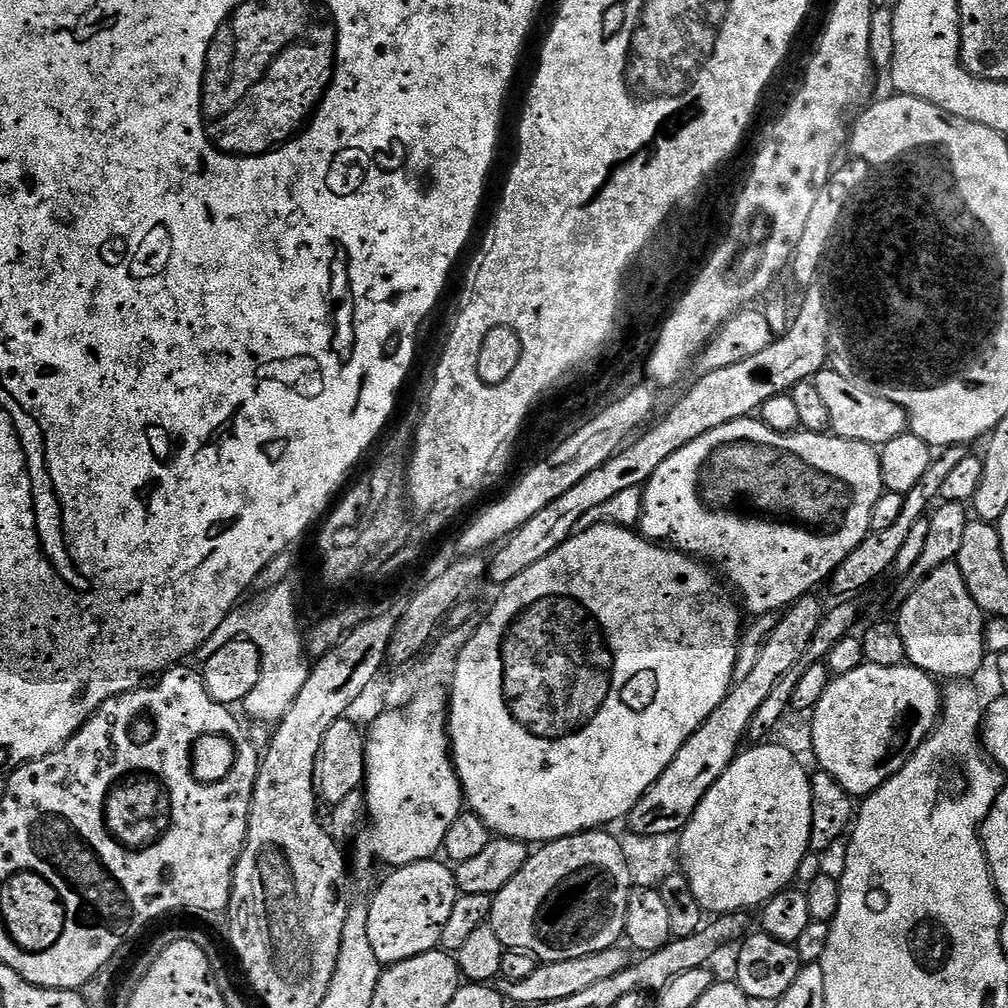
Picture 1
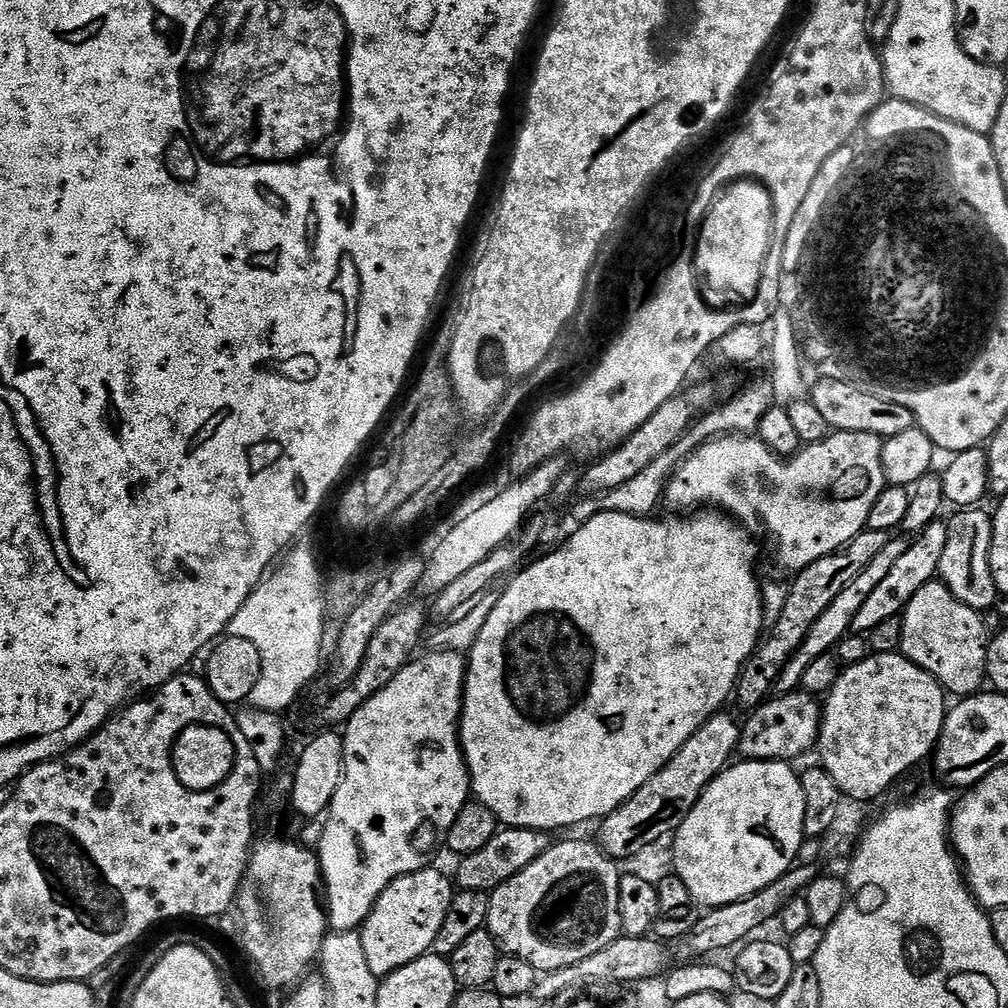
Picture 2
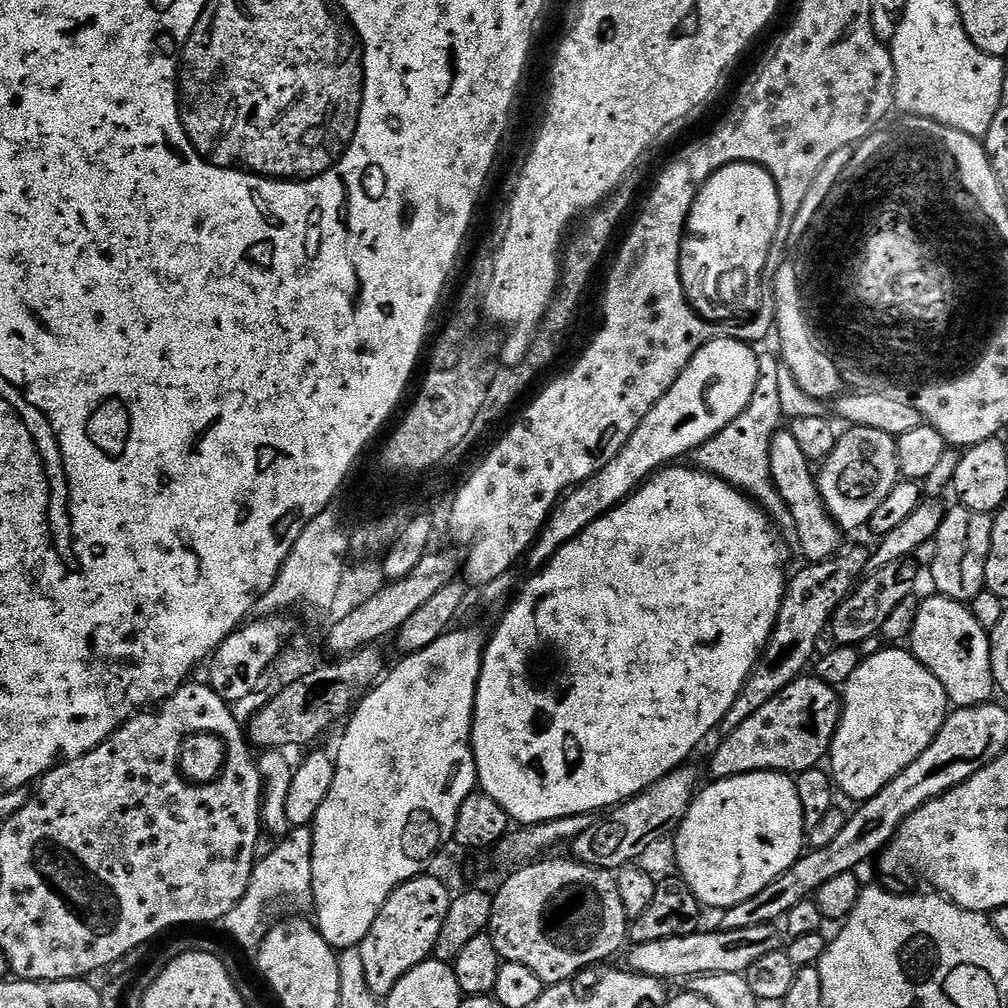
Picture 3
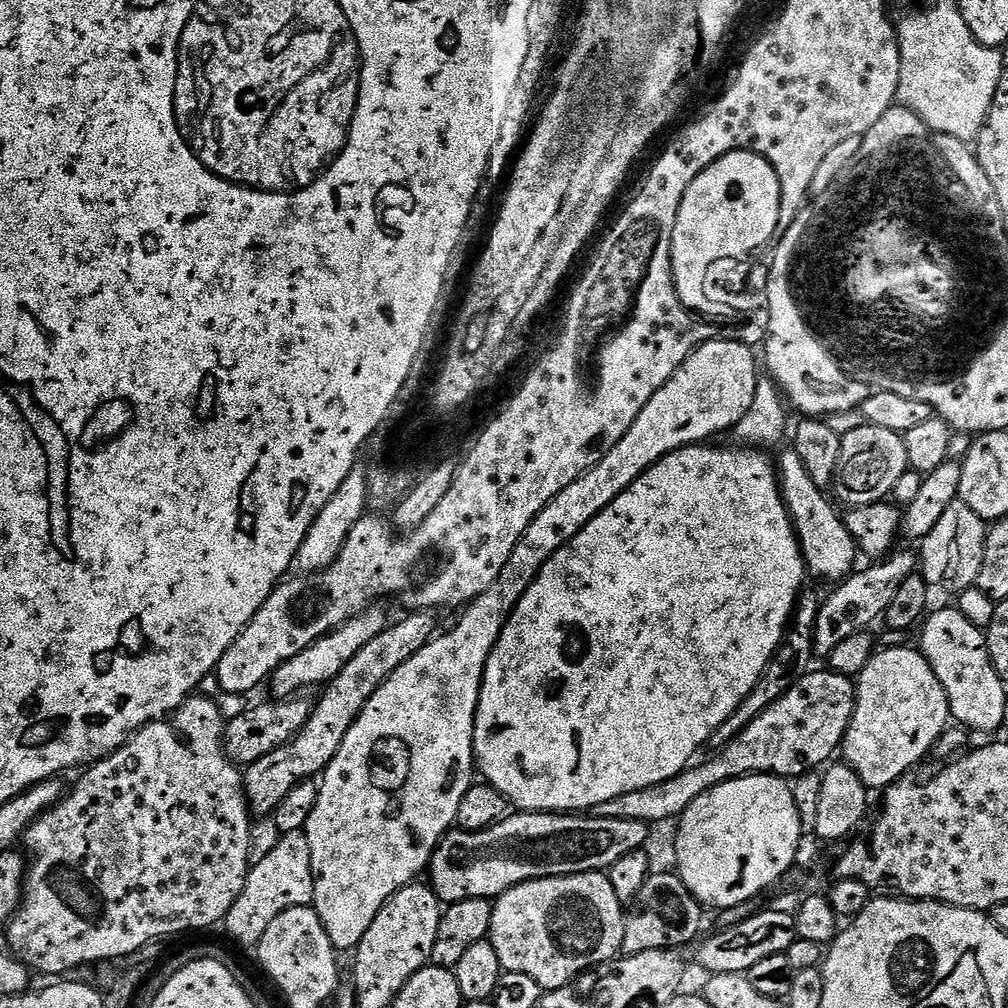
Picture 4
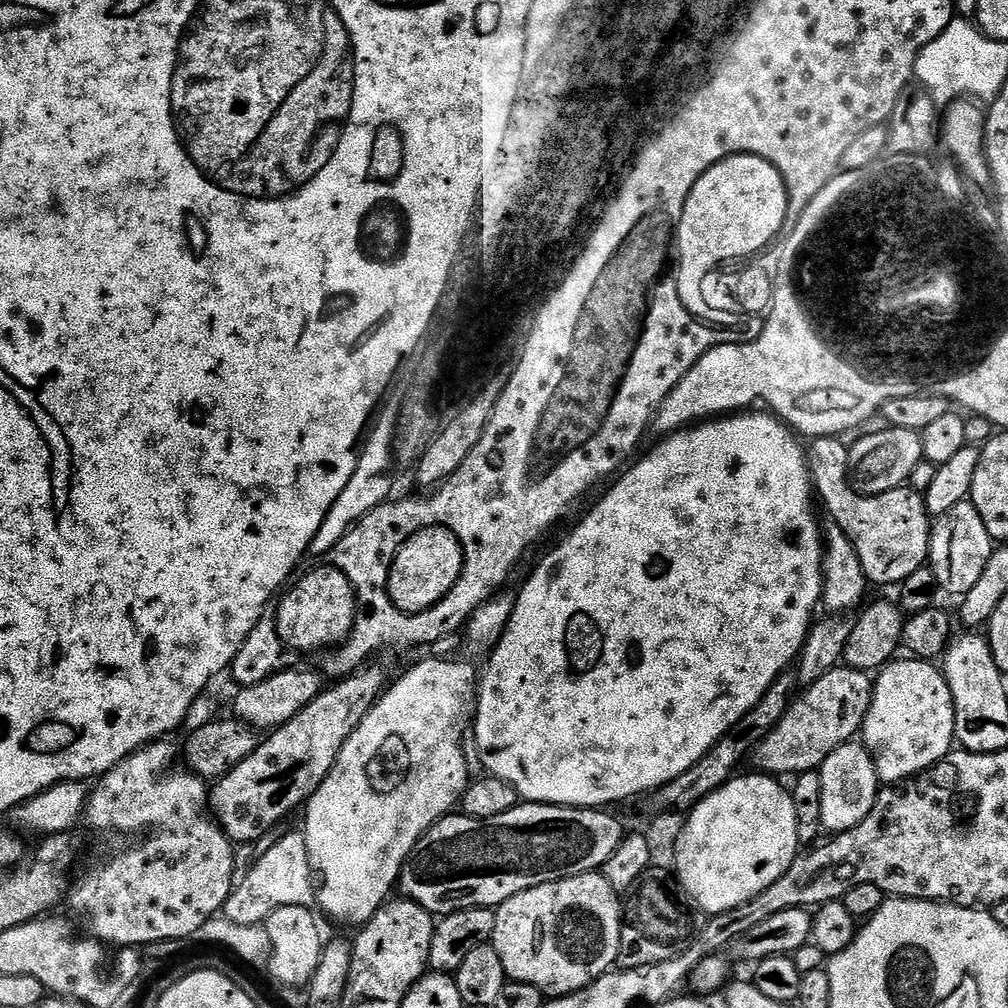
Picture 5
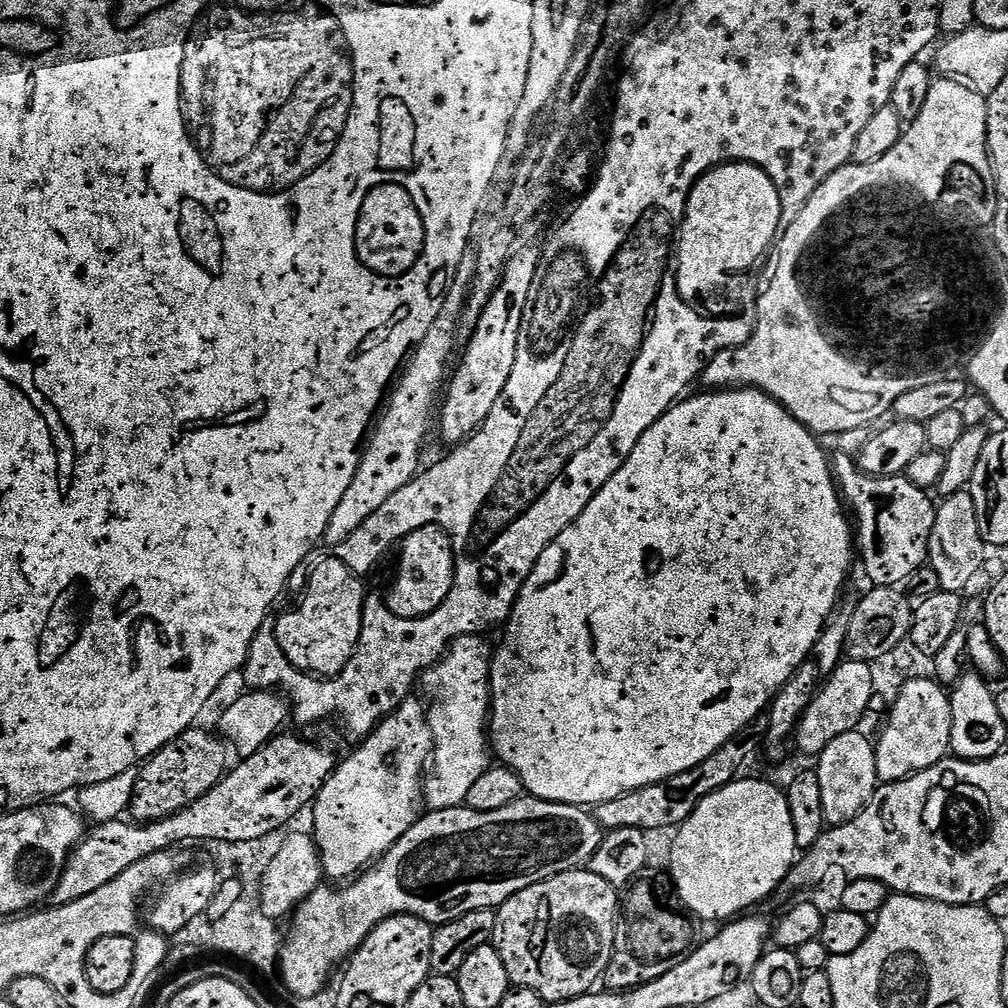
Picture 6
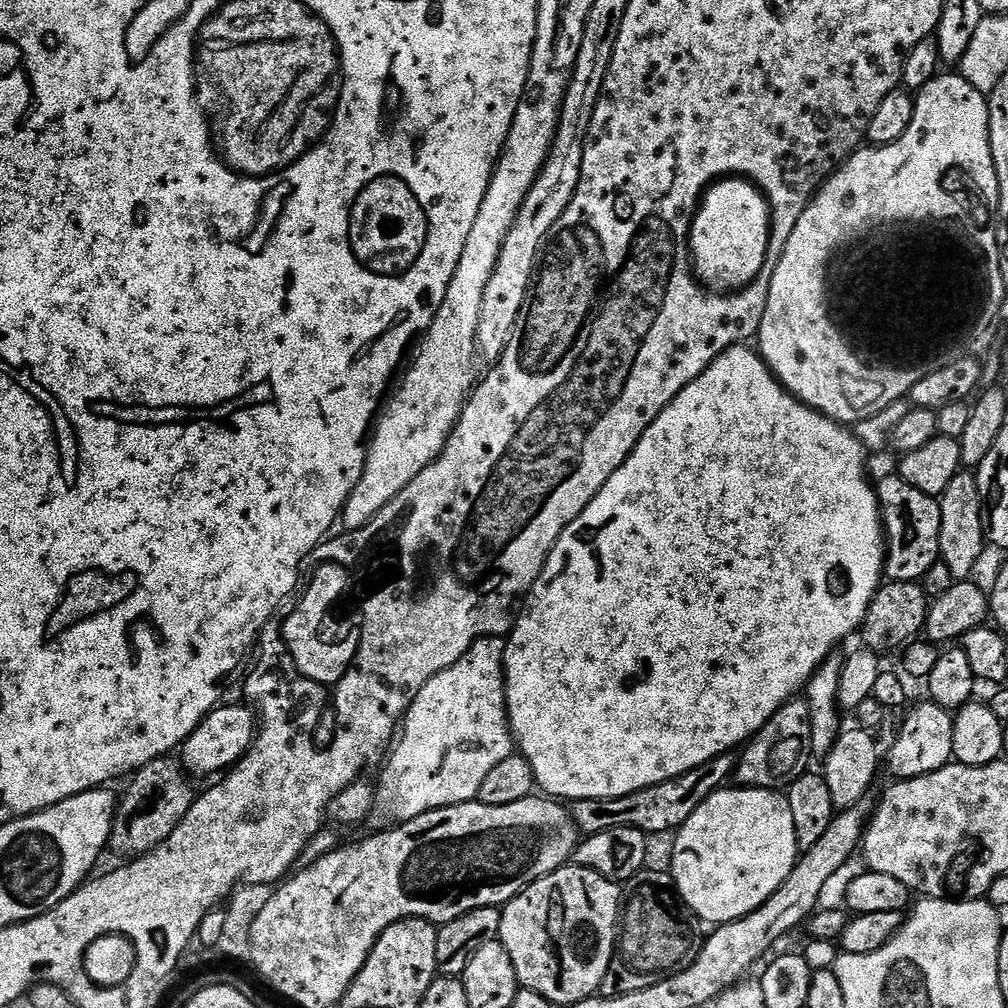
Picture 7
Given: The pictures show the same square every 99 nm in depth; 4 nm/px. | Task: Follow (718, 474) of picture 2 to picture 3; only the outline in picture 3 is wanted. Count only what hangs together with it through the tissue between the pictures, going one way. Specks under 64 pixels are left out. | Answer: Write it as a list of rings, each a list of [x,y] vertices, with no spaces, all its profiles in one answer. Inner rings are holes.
[[[849,427],[847,431],[845,436],[843,433],[837,439],[834,450],[818,468],[820,497],[828,507],[829,514],[844,530],[864,528],[874,510],[881,506],[883,499],[902,480],[896,453],[897,437],[869,428]]]

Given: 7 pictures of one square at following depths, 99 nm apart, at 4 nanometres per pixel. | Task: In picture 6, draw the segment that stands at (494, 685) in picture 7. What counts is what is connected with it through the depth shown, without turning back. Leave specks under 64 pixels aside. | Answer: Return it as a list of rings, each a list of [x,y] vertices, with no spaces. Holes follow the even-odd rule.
[[[483,635],[463,636],[453,640],[446,655],[431,669],[436,679],[436,709],[431,709],[432,755],[430,771],[424,782],[424,798],[429,809],[459,808],[467,801],[470,786],[482,778],[490,766],[490,709],[492,706],[492,657],[493,645],[484,641]]]

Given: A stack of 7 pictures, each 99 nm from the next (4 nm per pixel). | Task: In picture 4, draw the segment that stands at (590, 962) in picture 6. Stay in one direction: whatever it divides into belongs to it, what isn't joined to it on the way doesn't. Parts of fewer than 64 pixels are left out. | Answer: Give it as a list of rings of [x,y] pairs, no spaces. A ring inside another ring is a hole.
[[[604,872],[551,876],[497,896],[488,934],[504,972],[527,974],[541,990],[554,992],[579,981],[587,968],[617,959],[624,946],[625,915],[625,905]]]

